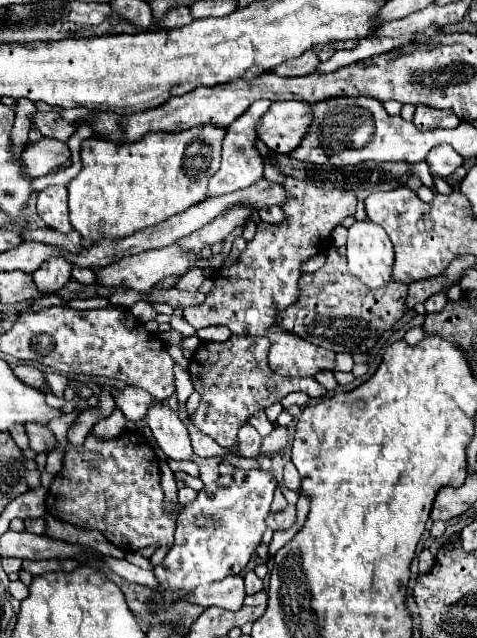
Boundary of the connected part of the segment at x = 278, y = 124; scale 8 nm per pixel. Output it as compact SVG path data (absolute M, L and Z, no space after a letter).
M278 101L256 125L258 137L278 153L292 153L312 123L310 105L300 101Z

